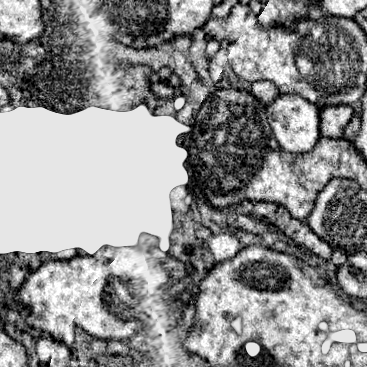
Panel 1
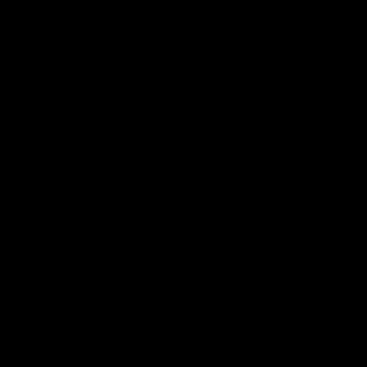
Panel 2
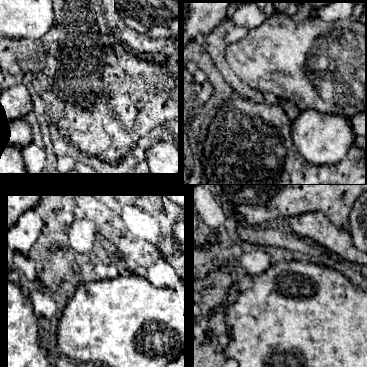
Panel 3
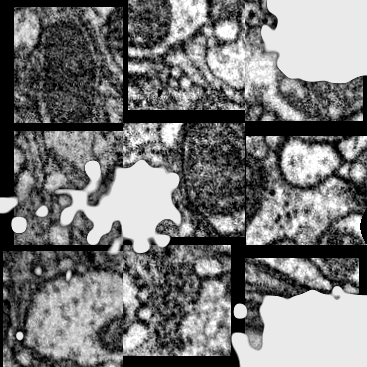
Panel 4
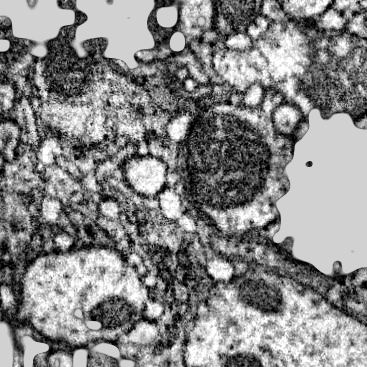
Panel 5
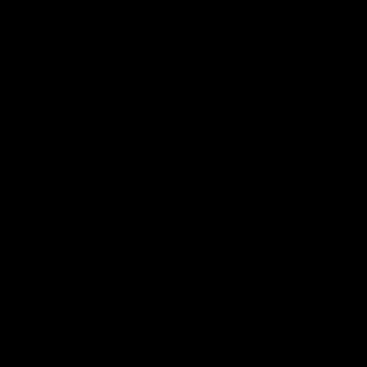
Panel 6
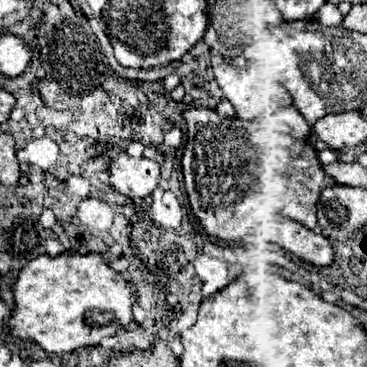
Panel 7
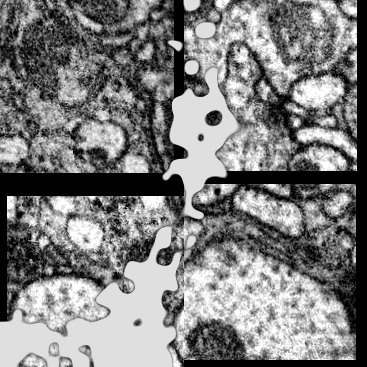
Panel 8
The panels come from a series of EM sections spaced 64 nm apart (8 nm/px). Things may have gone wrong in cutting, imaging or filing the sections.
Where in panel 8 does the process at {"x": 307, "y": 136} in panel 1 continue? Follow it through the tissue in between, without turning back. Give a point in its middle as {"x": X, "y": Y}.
{"x": 320, "y": 93}

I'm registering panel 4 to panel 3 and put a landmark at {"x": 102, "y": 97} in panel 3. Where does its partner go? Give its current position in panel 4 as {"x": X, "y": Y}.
{"x": 94, "y": 114}

